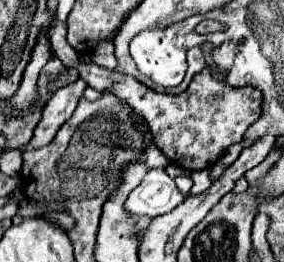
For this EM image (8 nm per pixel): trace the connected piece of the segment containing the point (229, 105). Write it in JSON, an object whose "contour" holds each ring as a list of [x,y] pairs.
{"contour":[[[57,17],[52,21],[48,35],[52,52],[68,68],[77,68],[79,76],[99,92],[113,92],[117,98],[125,100],[137,114],[141,114],[153,134],[155,144],[167,154],[167,158],[183,170],[195,172],[205,170],[215,164],[229,146],[239,144],[245,138],[247,128],[261,116],[261,92],[253,86],[233,88],[225,80],[219,80],[207,66],[201,74],[193,76],[189,88],[183,94],[161,94],[145,84],[137,82],[129,74],[109,72],[95,62],[82,63],[78,53],[66,40],[67,25]]]}

